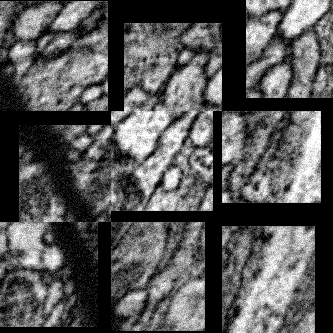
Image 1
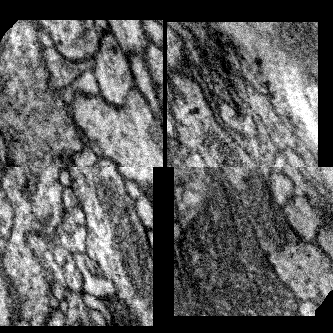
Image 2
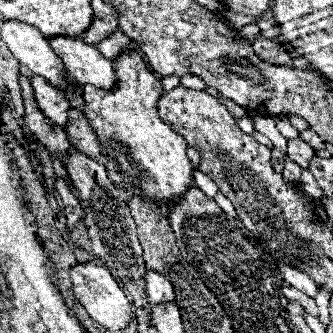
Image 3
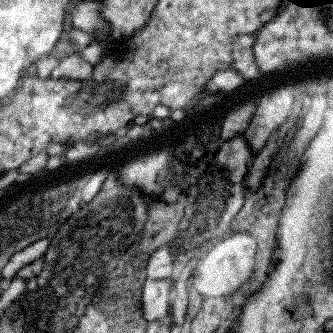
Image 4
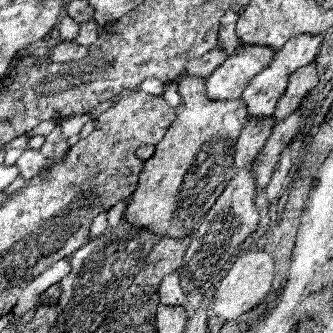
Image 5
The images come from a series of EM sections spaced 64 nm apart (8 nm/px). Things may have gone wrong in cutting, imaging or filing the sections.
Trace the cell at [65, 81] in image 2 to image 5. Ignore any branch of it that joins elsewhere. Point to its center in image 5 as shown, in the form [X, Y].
[229, 42]

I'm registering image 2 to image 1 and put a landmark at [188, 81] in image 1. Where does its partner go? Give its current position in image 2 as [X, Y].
[85, 105]

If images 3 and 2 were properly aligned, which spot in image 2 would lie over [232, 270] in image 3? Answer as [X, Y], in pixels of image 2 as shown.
[228, 244]

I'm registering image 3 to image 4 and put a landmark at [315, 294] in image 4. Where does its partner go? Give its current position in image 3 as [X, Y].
[13, 303]

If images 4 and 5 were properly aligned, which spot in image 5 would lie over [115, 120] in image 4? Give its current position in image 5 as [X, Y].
[102, 92]

